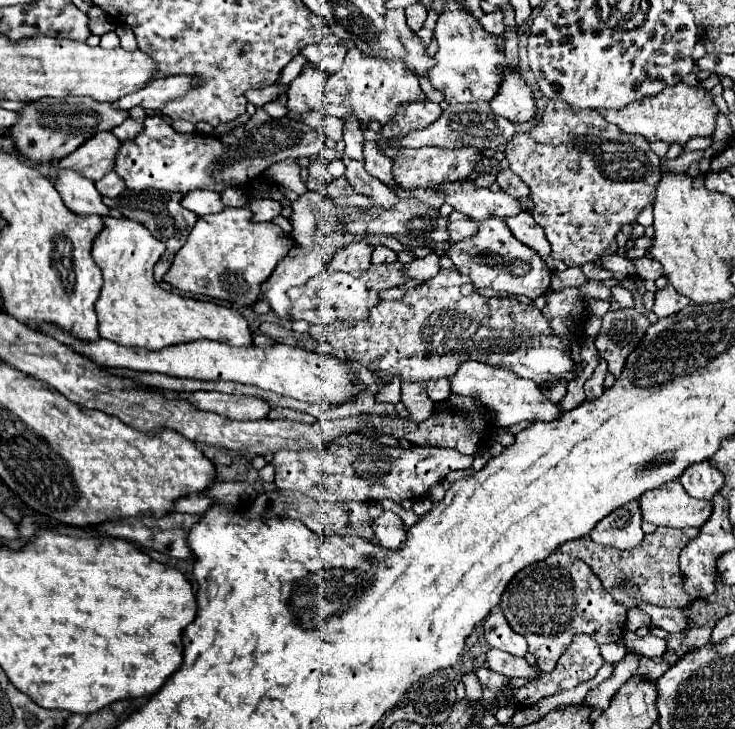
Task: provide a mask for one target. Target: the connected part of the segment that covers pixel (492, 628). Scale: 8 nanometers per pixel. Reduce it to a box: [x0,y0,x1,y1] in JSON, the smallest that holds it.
[483,609,527,657]

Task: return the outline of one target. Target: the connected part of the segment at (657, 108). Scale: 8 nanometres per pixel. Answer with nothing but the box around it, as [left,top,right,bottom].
[599,83,717,145]

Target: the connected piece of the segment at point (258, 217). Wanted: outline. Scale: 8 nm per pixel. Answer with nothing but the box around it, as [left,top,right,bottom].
[249,199,281,223]

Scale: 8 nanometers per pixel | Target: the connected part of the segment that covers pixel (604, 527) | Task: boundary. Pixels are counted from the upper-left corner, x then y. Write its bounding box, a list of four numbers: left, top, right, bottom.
[589,501,645,549]

